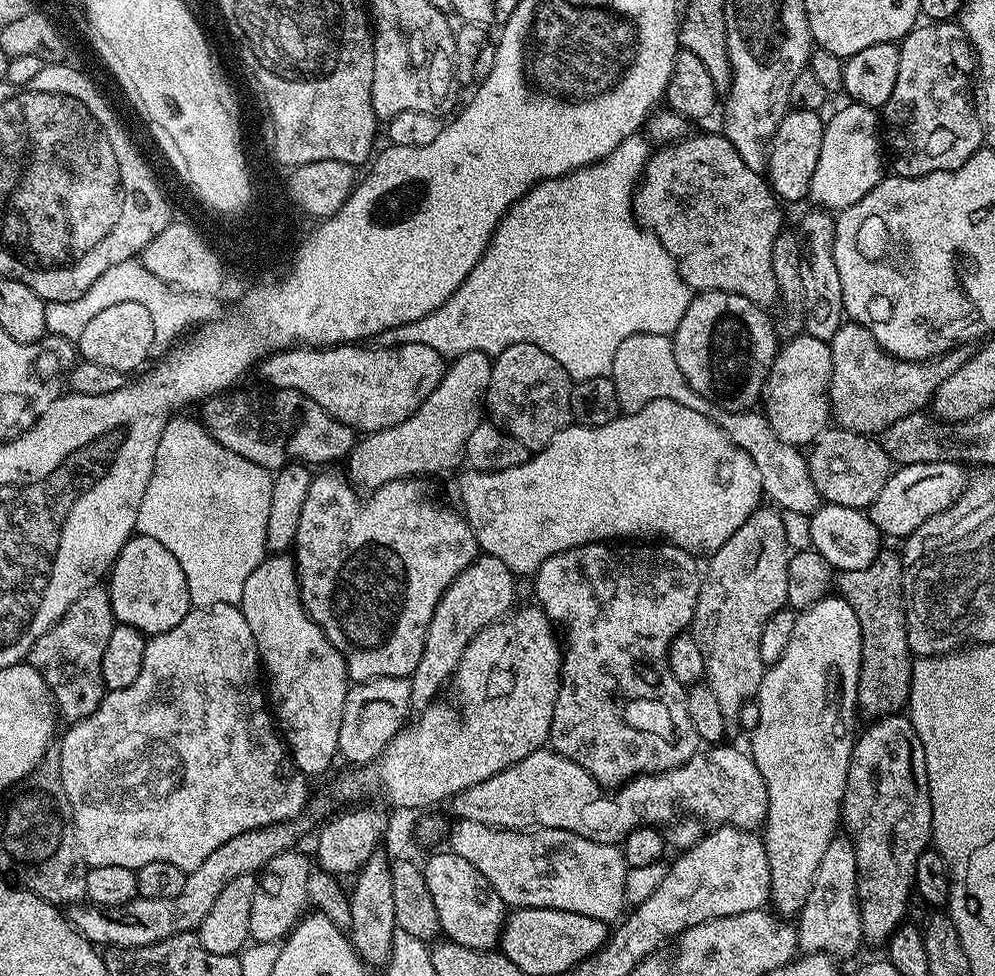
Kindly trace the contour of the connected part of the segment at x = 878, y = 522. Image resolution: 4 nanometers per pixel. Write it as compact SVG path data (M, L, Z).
M950 460L901 464L888 477L886 486L882 486L882 491L878 493L878 498L874 498L874 502L868 505L868 516L885 537L906 538L911 532L918 530L918 526L935 521L939 512L947 513L951 504L956 503L970 483L970 476L963 470L965 471L959 463Z

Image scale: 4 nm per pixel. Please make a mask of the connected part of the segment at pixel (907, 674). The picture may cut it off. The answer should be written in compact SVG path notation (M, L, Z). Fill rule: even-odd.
M882 550L862 570L840 572L837 575L835 591L844 600L854 606L854 614L858 614L858 622L862 630L862 662L860 663L860 681L858 682L858 698L856 703L859 711L868 718L897 715L907 705L910 686L912 685L912 665L914 657L908 648L908 627L904 613L904 567L900 561L901 553Z

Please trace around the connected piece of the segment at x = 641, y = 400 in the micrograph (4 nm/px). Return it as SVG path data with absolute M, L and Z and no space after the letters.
M636 332L626 338L626 342L618 346L618 354L614 354L614 366L610 375L614 390L618 390L621 413L631 414L642 410L642 406L658 398L682 402L682 406L690 406L690 410L709 411L708 400L699 396L690 382L686 382L682 370L678 370L678 358L674 358L672 341L662 334Z

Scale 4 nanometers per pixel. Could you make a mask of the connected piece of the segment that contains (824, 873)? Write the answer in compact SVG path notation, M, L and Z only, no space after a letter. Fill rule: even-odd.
M847 835L832 837L822 862L818 862L818 874L814 874L814 886L801 906L795 921L796 943L804 954L824 952L833 958L852 956L864 940L860 922L860 901L856 899L856 855Z

